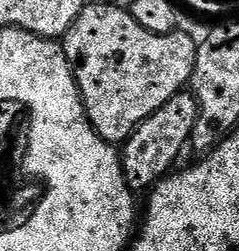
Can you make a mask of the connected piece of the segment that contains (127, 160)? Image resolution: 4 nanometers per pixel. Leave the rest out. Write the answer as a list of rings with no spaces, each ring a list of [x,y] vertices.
[[[179,93],[173,96],[172,99],[167,99],[153,115],[147,115],[146,118],[137,124],[136,128],[129,133],[127,138],[123,140],[123,174],[127,176],[133,184],[148,182],[148,184],[151,184],[157,176],[167,172],[169,168],[171,168],[168,166],[179,157],[180,150],[183,149],[184,143],[186,147],[186,144],[189,142],[192,134],[192,125],[196,122],[197,110],[195,98],[193,98],[191,94]]]

